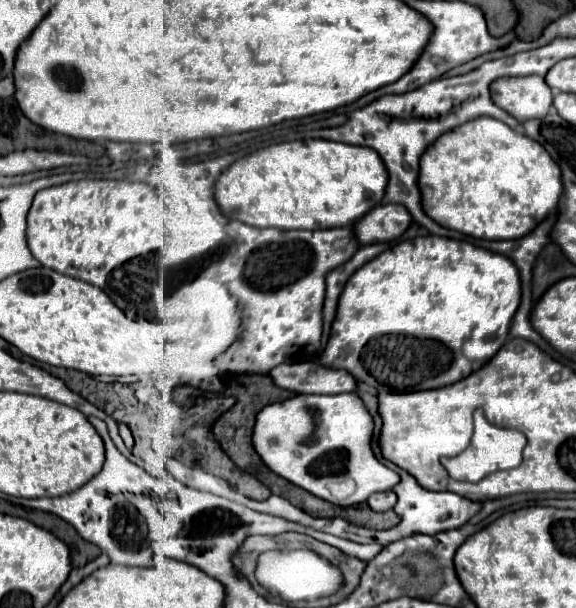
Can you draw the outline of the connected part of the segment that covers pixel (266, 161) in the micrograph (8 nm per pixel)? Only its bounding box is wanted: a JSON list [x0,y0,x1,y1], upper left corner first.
[213,140,387,228]

